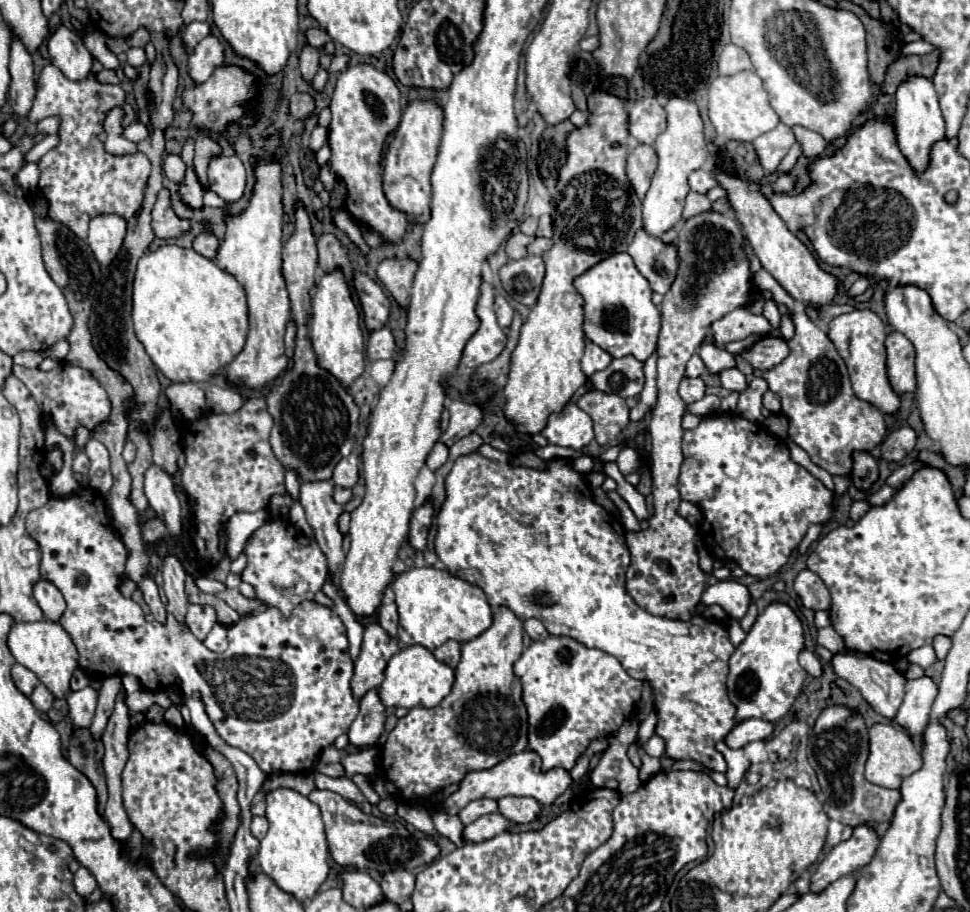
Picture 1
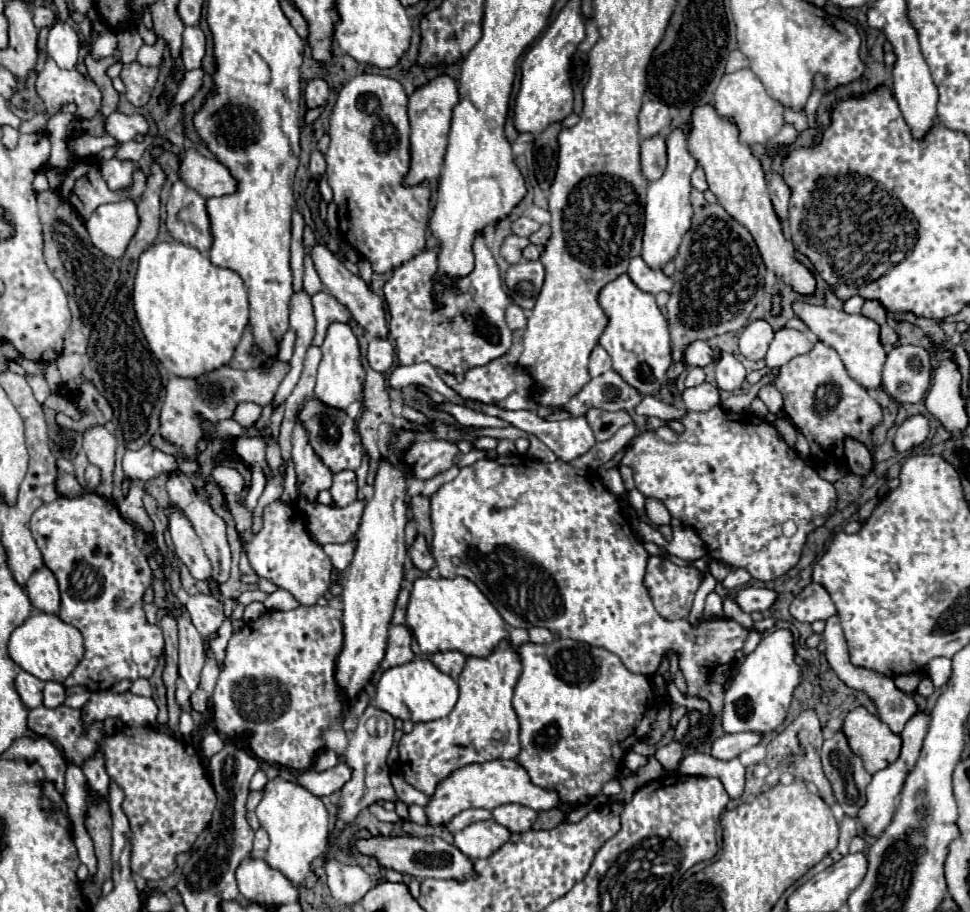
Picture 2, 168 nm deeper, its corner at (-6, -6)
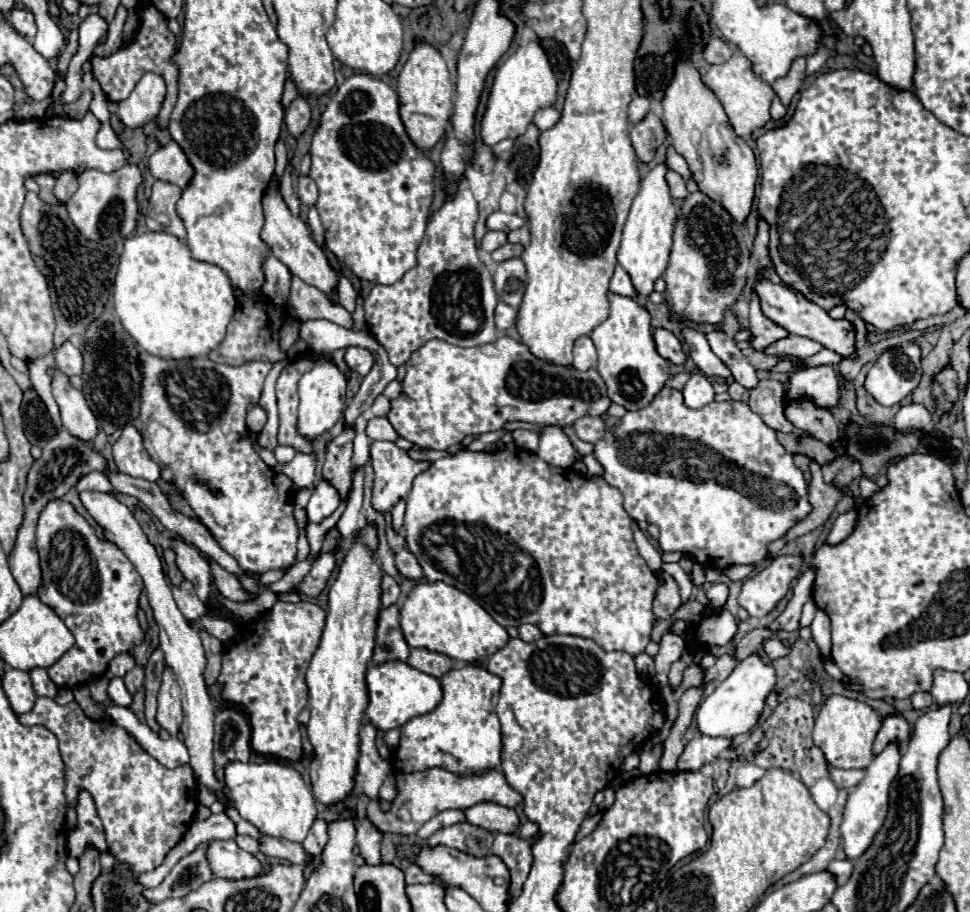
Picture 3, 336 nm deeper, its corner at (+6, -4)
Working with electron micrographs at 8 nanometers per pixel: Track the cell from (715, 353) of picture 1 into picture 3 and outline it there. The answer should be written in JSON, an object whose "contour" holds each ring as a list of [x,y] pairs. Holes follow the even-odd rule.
{"contour":[[[654,329],[652,337],[654,337],[654,343],[656,343],[656,351],[658,351],[664,359],[670,359],[670,361],[676,363],[676,365],[682,365],[682,363],[684,363],[686,355],[684,355],[684,351],[682,351],[680,339],[678,339],[674,333],[670,333],[670,331],[666,331],[666,329]]]}

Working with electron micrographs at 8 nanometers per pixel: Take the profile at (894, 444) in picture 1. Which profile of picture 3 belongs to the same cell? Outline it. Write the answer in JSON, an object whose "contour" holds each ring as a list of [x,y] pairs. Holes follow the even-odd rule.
{"contour":[[[918,403],[902,405],[896,413],[896,429],[898,431],[912,431],[912,429],[924,429],[932,421],[932,413]]]}

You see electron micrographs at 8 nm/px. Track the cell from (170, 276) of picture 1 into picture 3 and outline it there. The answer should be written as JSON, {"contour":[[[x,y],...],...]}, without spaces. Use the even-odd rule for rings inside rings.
{"contour":[[[152,231],[128,237],[124,241],[112,299],[126,333],[138,343],[142,351],[158,355],[162,359],[186,359],[208,355],[222,343],[226,335],[226,325],[230,323],[236,309],[232,283],[220,267],[192,259],[188,245],[178,237],[170,233]]]}

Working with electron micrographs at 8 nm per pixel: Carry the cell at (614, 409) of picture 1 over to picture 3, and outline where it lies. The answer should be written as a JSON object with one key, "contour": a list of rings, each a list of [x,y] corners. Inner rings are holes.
{"contour":[[[580,417],[578,421],[574,421],[574,431],[578,435],[580,441],[586,441],[586,443],[596,443],[604,437],[604,421],[600,417]]]}

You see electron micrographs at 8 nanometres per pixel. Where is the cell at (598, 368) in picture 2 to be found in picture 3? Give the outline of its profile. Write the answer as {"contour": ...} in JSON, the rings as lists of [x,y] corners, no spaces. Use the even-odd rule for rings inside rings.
{"contour":[[[588,335],[578,337],[574,341],[574,349],[572,349],[572,367],[576,367],[578,371],[588,371],[590,367],[596,367],[598,363],[598,355],[596,355],[596,347],[592,343],[592,339]]]}

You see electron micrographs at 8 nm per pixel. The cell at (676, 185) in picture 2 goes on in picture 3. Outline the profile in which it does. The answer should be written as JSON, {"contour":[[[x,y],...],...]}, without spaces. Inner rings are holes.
{"contour":[[[662,163],[656,169],[652,169],[646,175],[646,179],[642,181],[640,193],[630,207],[630,215],[628,215],[624,231],[622,231],[622,243],[616,253],[618,263],[630,275],[636,293],[642,297],[648,297],[654,291],[654,281],[658,277],[662,277],[664,269],[668,267],[668,255],[670,255],[670,247],[672,247],[676,207],[672,203],[670,189],[664,179],[666,171],[668,171],[668,167],[666,167],[666,163]]]}

